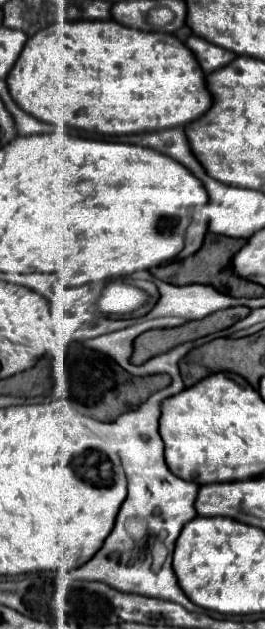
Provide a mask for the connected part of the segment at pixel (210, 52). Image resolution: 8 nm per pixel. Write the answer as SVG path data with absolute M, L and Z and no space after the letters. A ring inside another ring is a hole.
M191 35L185 41L185 45L193 51L197 63L201 65L205 75L209 75L211 71L217 71L219 67L225 67L235 57L235 53L231 53L231 51L227 51L223 47L217 47L213 43L207 43L205 39L201 39L197 35Z

